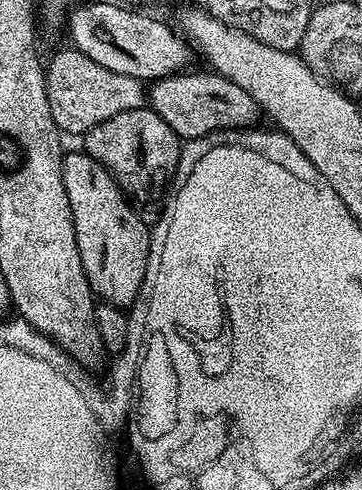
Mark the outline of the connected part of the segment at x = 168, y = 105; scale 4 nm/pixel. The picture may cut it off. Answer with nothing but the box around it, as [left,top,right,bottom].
[146,71,261,139]

